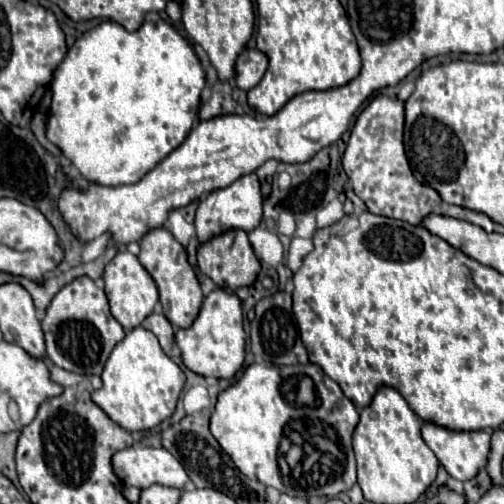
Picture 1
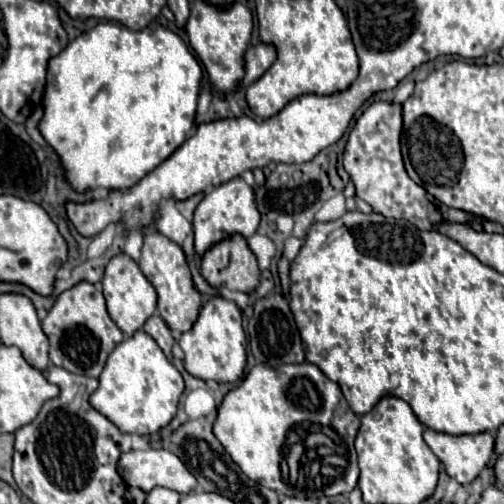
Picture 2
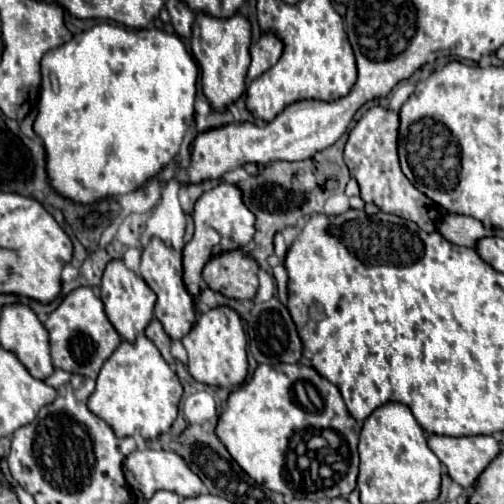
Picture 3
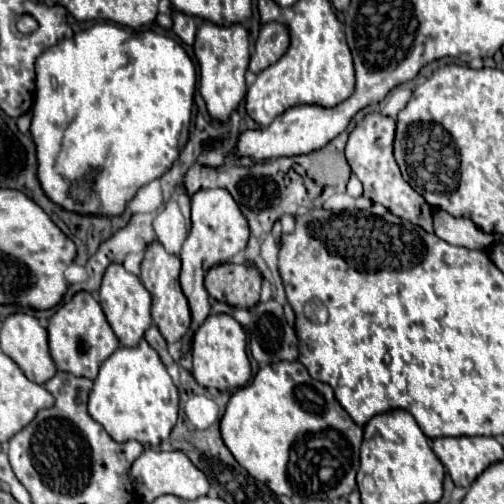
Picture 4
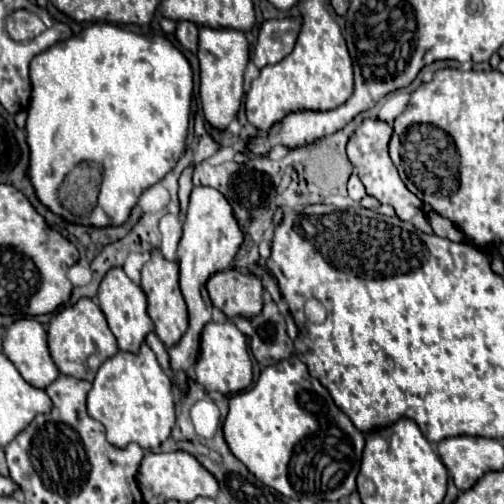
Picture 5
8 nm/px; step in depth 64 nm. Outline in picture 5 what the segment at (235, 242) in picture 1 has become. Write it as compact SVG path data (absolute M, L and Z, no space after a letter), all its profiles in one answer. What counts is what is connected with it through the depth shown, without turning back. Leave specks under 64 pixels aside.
M238 268L216 272L208 278L206 290L216 308L226 316L254 316L262 308L262 282L254 274L242 274Z

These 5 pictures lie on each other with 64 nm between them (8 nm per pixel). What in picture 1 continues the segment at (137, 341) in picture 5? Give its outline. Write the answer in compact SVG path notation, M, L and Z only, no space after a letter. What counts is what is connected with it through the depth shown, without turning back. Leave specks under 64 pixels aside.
M120 250L104 270L104 282L106 282L106 296L110 302L110 312L112 316L124 326L124 330L132 330L144 322L148 314L152 314L156 302L158 302L158 288L148 270L138 262L138 258L128 252Z

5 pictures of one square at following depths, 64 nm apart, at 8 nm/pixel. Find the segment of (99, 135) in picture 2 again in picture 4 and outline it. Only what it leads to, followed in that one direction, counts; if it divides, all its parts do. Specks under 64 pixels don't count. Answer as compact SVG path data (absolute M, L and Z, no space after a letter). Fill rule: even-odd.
M100 22L74 38L48 48L36 60L36 100L30 126L40 160L40 184L48 198L66 210L88 208L88 212L82 214L122 214L136 190L154 178L160 178L180 156L180 148L188 136L194 90L196 72L190 56L174 38L154 30L134 34ZM74 186L80 186L86 192L86 200L80 202L70 196Z

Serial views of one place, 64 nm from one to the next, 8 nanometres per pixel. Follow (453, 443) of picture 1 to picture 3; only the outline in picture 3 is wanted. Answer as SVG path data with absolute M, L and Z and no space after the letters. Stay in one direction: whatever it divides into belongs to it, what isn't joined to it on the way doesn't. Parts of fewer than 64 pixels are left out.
M428 434L428 446L448 468L460 486L472 486L486 466L498 456L500 444L494 436L440 436Z

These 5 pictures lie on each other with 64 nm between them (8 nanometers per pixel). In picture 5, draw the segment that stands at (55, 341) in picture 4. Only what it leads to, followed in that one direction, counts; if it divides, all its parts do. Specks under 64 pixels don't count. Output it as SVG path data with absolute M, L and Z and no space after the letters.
M80 298L74 306L66 306L50 320L48 348L62 374L92 382L100 364L118 352L118 342L110 332L100 306L92 298Z

